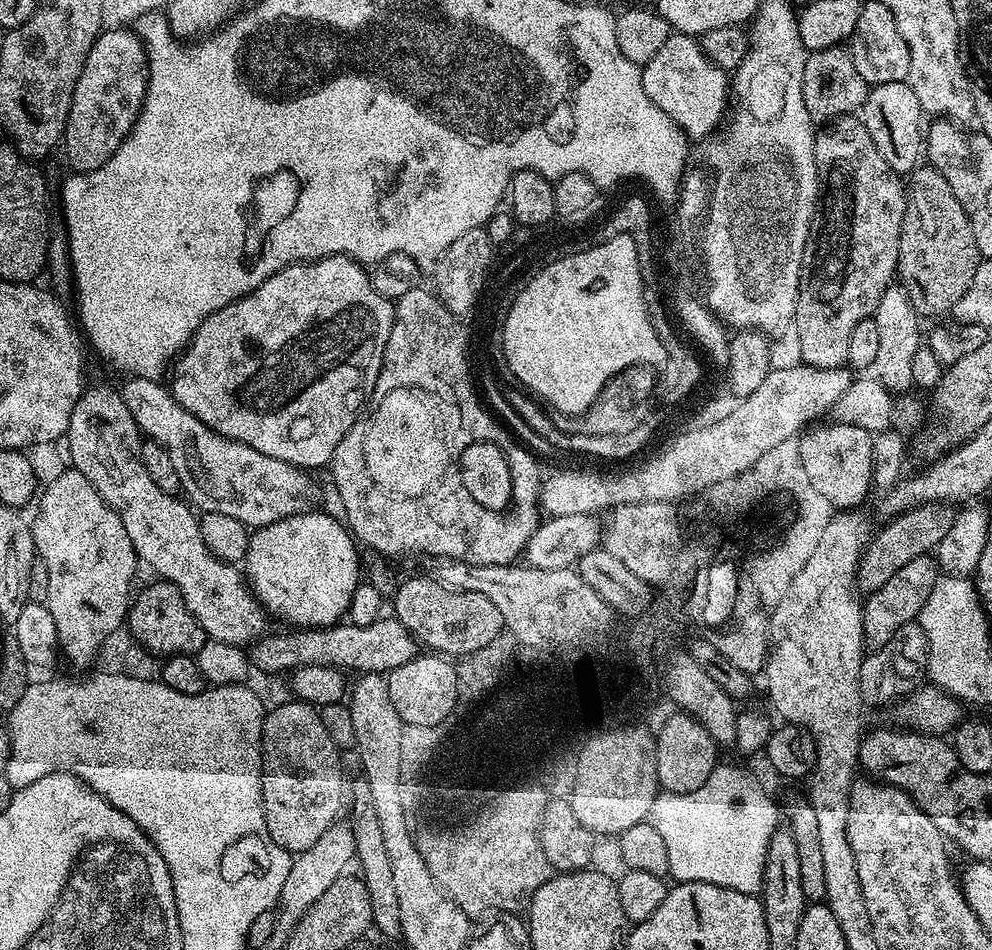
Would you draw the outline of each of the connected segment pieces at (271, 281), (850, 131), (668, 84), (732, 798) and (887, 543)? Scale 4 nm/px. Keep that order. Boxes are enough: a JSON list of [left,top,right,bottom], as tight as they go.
[[171,256,395,470],[794,114,906,368],[640,31,730,138],[650,763,782,894],[857,503,955,594]]

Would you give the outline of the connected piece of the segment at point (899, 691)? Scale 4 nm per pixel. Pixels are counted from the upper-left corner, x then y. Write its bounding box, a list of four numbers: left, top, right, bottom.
[860,622,928,705]

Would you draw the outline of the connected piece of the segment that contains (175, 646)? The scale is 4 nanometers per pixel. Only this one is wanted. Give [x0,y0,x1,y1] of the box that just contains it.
[126,579,206,658]

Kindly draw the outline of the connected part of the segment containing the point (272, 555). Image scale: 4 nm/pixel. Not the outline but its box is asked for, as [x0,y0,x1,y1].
[242,510,362,629]

